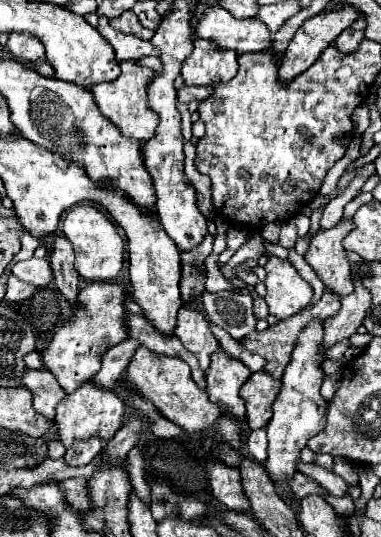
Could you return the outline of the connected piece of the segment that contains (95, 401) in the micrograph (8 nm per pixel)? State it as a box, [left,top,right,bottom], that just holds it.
[54,383,124,449]

